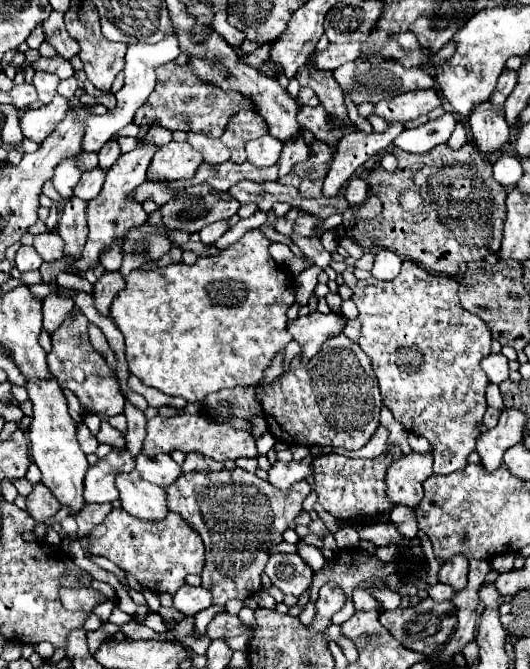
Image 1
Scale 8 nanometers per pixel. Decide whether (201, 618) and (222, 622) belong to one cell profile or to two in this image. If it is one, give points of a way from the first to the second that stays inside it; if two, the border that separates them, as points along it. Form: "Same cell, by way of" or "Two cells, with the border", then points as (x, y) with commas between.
Two cells, with the border (207, 634), (207, 627), (209, 626), (211, 619), (213, 619), (213, 617), (215, 617), (217, 613), (222, 613), (226, 610)

